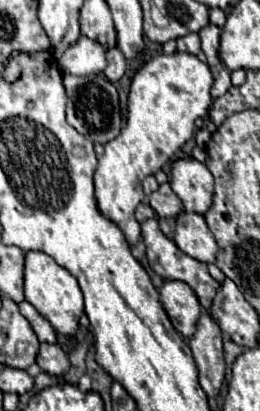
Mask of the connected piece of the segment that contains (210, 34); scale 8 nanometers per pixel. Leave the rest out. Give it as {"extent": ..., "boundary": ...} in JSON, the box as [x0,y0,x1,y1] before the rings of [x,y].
{"extent":[200,24,220,66],"boundary":[[[208,24],[206,28],[200,30],[200,40],[202,40],[202,52],[208,58],[210,66],[218,66],[220,64],[220,56],[218,56],[218,46],[220,46],[220,28],[214,24]]]}

